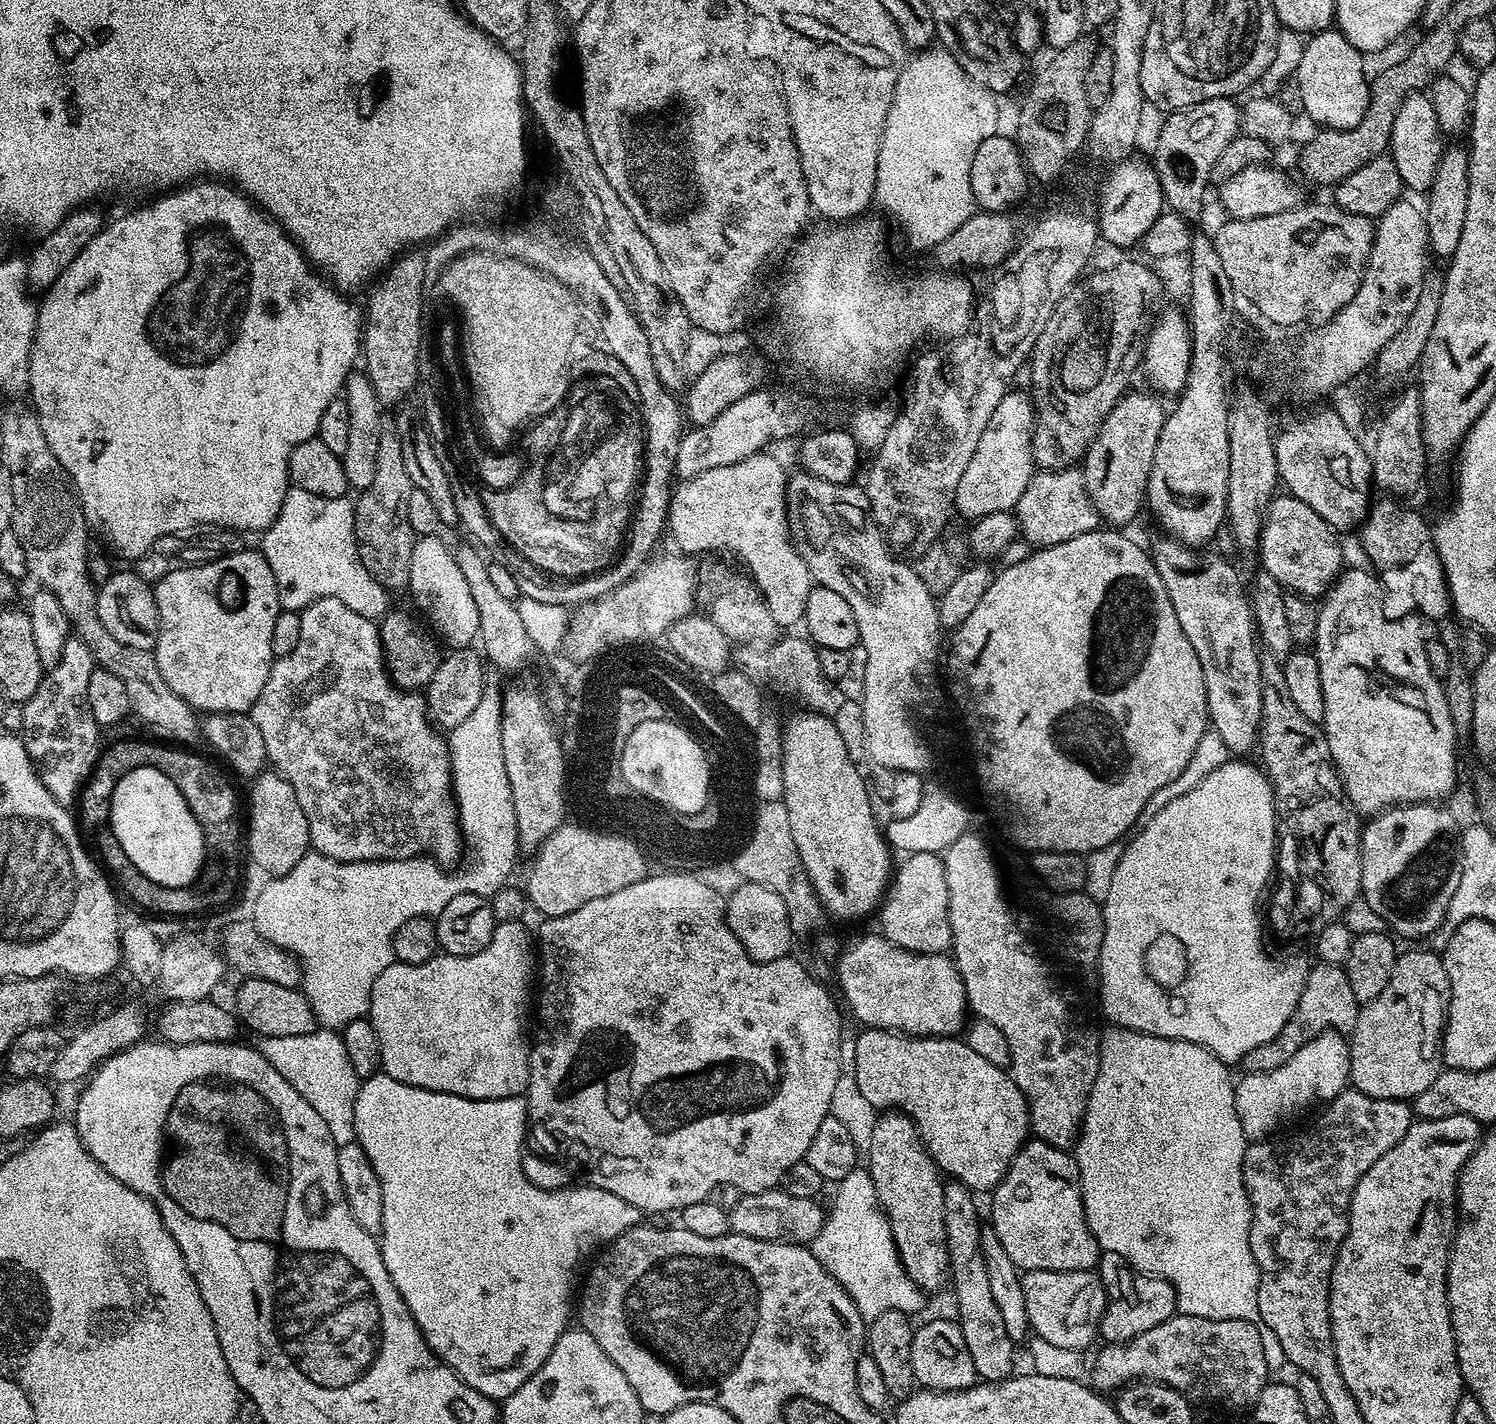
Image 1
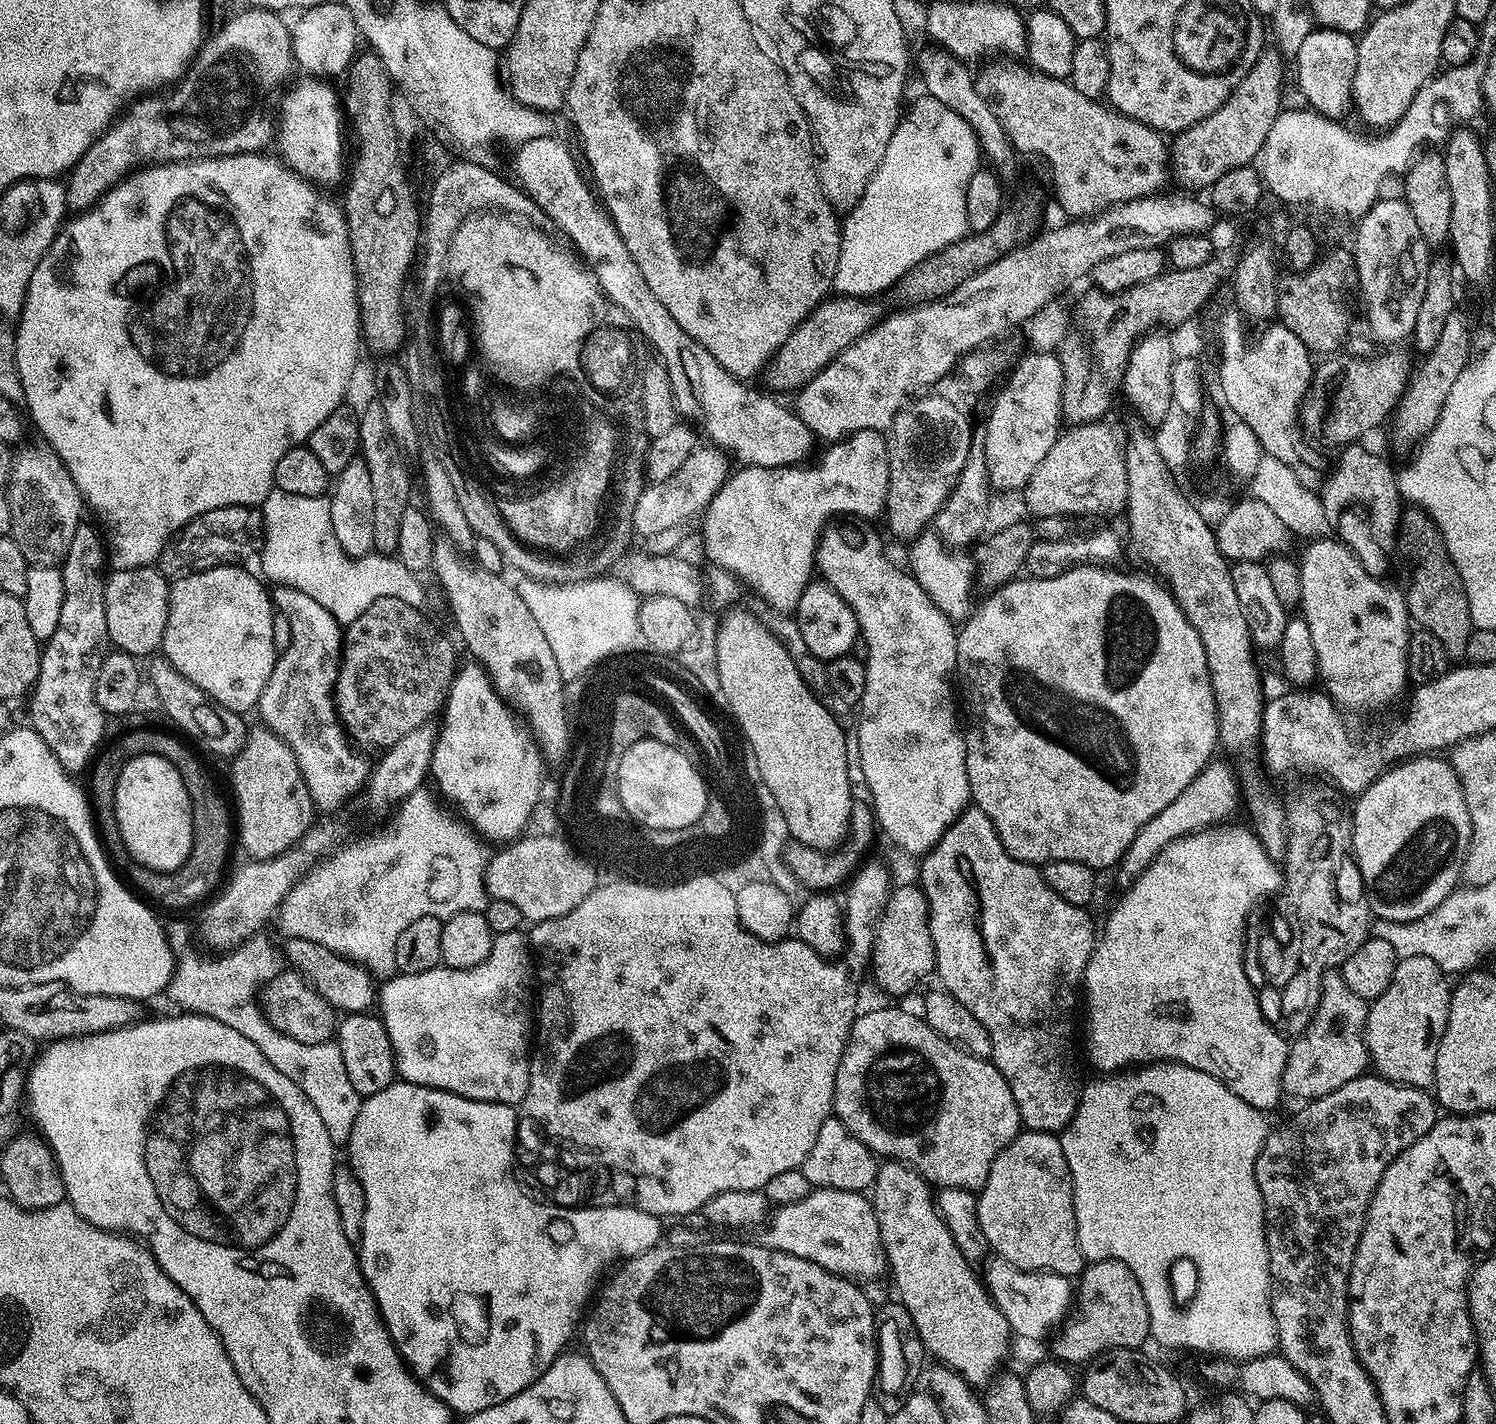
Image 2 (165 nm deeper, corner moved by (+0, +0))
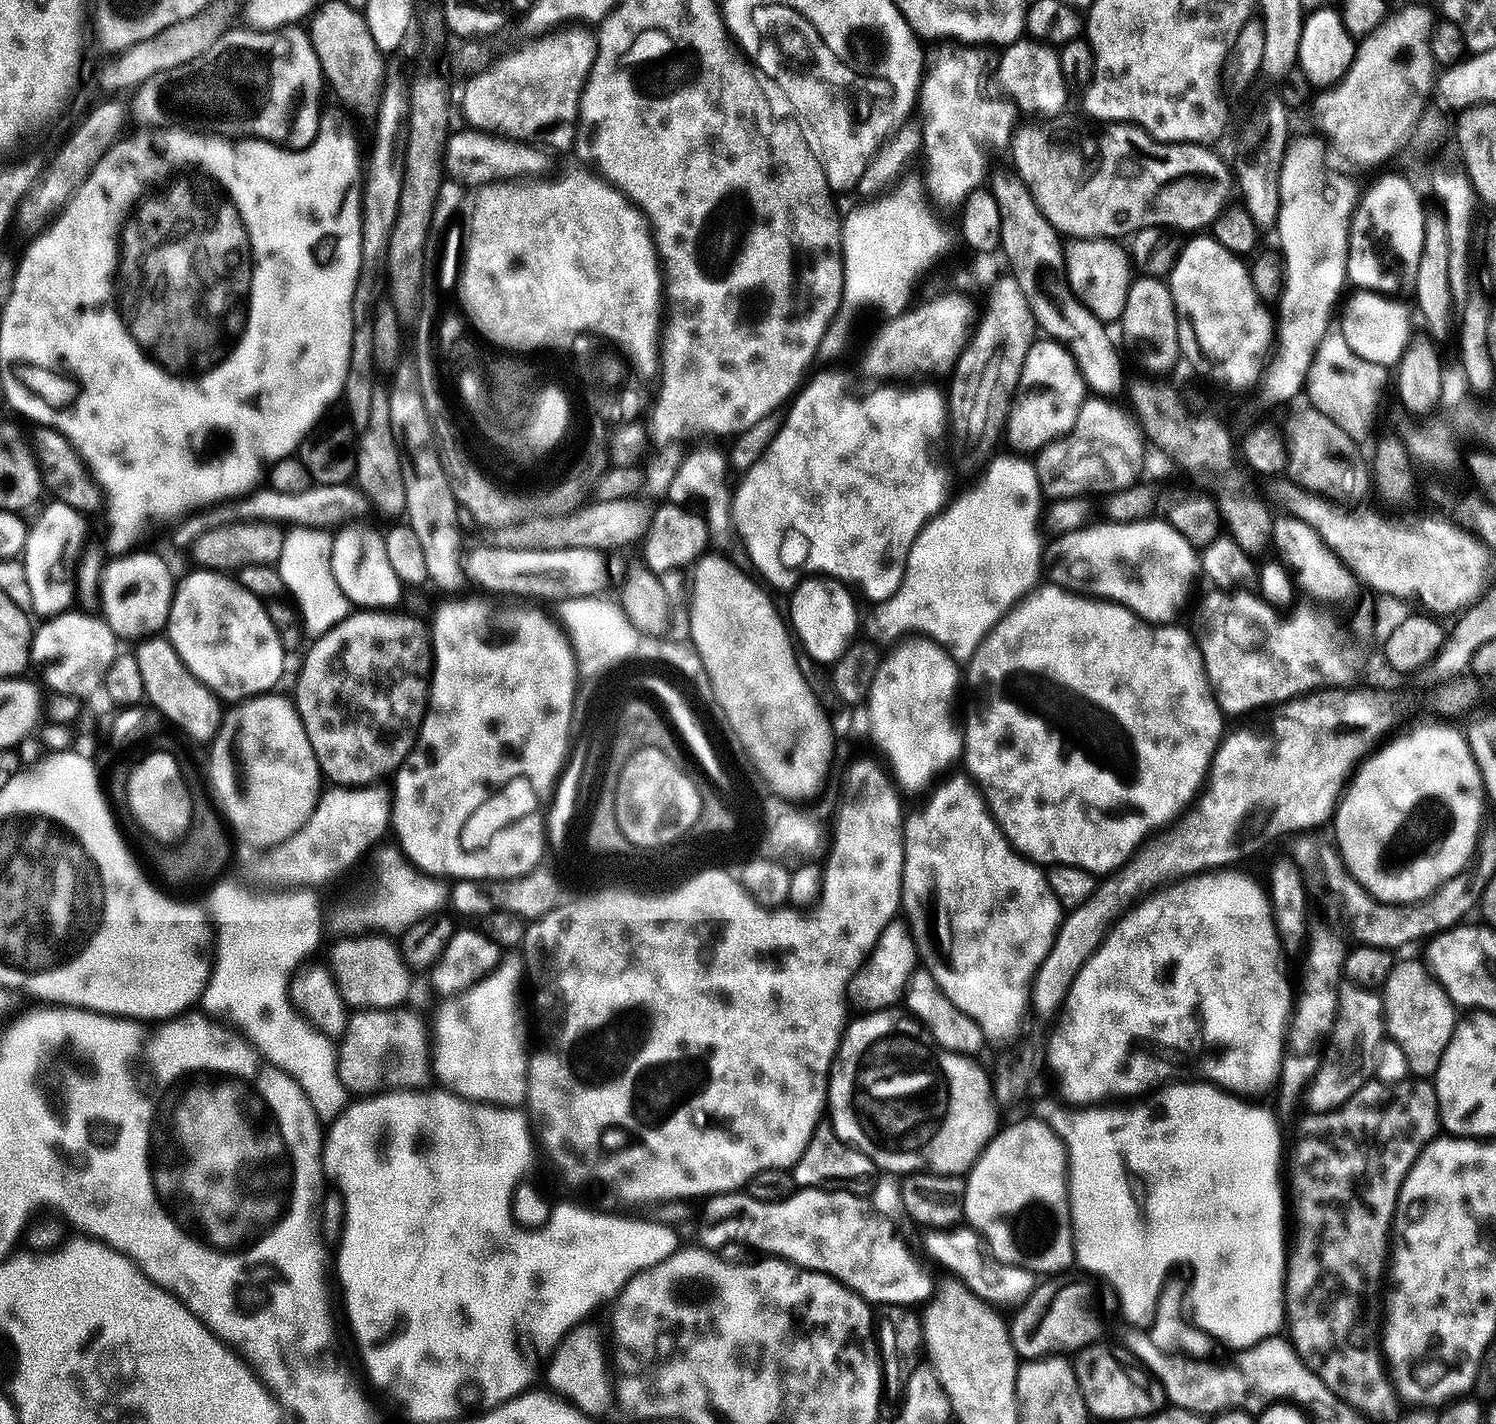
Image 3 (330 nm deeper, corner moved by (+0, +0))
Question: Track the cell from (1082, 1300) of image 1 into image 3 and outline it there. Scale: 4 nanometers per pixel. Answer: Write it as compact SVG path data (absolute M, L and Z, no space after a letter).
M970 1226L934 1228L923 1233L924 1248L932 1260L937 1260L955 1279L964 1284L978 1298L987 1300L993 1306L1012 1304L1019 1306L1036 1291L1037 1273L1002 1262L988 1251L979 1234Z

